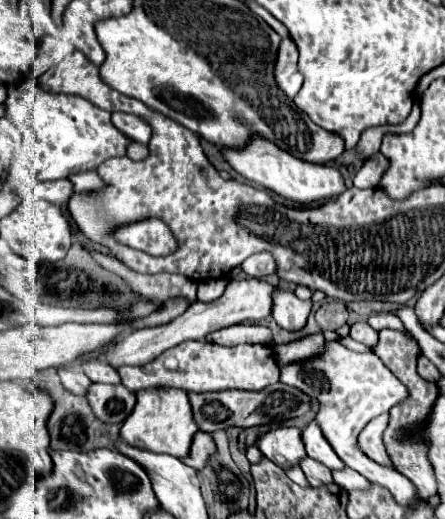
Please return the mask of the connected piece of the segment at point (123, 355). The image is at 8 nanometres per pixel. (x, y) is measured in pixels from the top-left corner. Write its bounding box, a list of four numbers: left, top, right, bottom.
[106,279,270,367]

